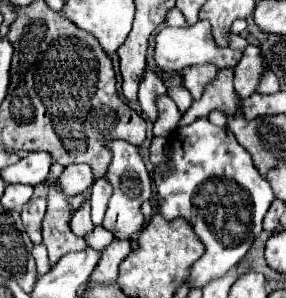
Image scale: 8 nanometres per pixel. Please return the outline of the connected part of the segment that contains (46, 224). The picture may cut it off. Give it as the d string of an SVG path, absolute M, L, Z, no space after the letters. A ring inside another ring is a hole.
M51 182L51 190L47 196L47 214L43 220L43 244L49 250L51 266L69 252L79 252L88 247L83 238L71 232L71 210L67 204L67 196L63 196L55 184Z

